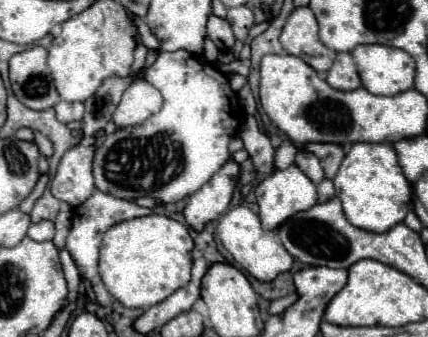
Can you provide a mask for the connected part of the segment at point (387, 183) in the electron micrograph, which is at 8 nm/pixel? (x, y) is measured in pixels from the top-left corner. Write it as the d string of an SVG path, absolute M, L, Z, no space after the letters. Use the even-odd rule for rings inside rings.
M353 143L345 155L335 181L335 195L343 203L347 219L365 231L385 233L401 223L411 201L411 183L405 179L393 145L389 143Z

